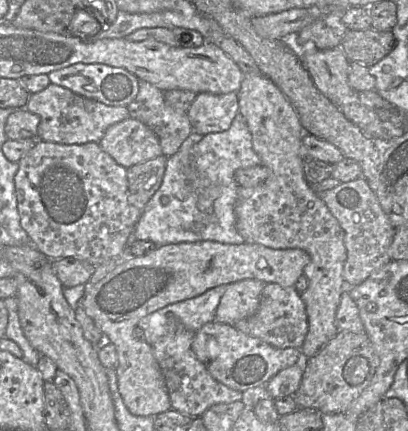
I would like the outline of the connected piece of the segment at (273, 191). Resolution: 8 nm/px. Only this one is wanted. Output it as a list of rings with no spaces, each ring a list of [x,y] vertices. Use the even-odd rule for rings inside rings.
[[[247,73],[237,95],[239,113],[246,119],[253,149],[270,175],[259,186],[239,186],[235,204],[236,229],[247,243],[272,249],[298,248],[309,254],[311,260],[303,271],[308,279],[308,287],[300,293],[308,318],[308,332],[300,350],[303,358],[309,359],[338,332],[336,311],[341,295],[348,287],[343,278],[347,258],[345,233],[314,186],[306,180],[302,148],[302,138],[306,133],[283,92],[262,73]]]

